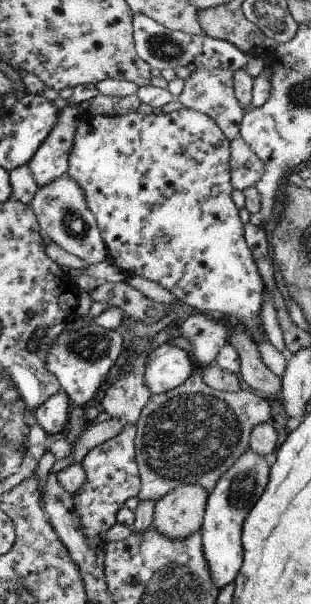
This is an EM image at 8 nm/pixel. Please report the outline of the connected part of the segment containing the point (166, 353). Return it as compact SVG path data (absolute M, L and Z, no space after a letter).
M163 342L147 354L143 381L152 395L159 395L180 386L190 370L186 351Z

